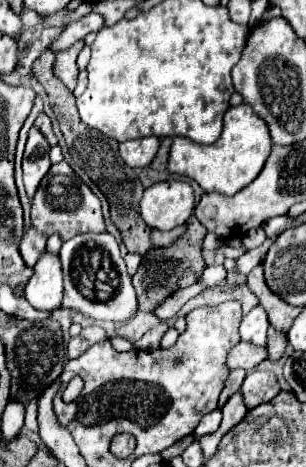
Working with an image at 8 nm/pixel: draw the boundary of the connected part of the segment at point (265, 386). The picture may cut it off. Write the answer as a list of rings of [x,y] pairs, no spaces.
[[[250,372],[242,384],[242,394],[248,410],[272,400],[280,392],[278,380],[272,372]]]

